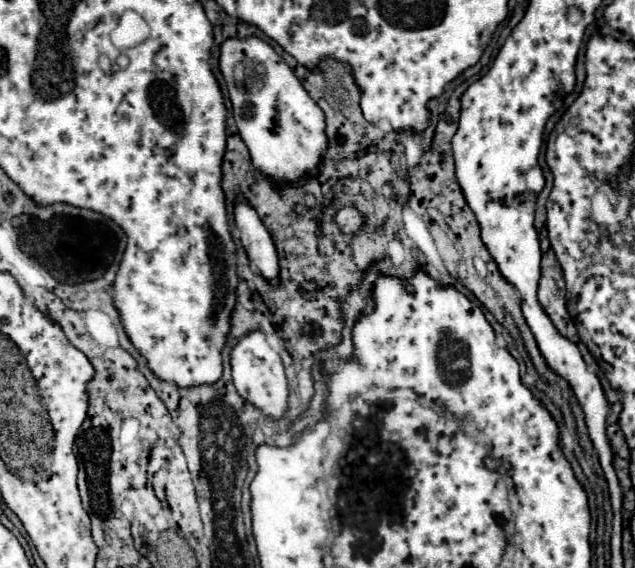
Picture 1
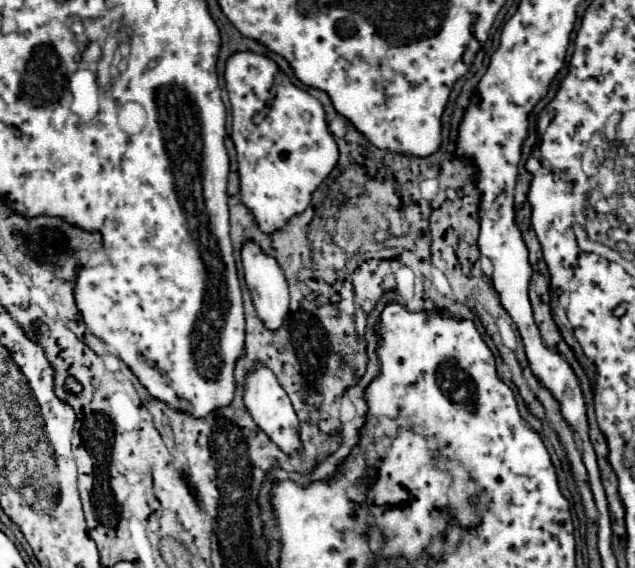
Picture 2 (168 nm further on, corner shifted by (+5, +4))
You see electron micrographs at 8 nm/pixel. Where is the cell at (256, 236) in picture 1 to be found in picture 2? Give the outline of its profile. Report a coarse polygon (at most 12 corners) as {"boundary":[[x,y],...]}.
{"boundary":[[246,242],[242,264],[262,324],[276,332],[288,314],[282,268]]}

